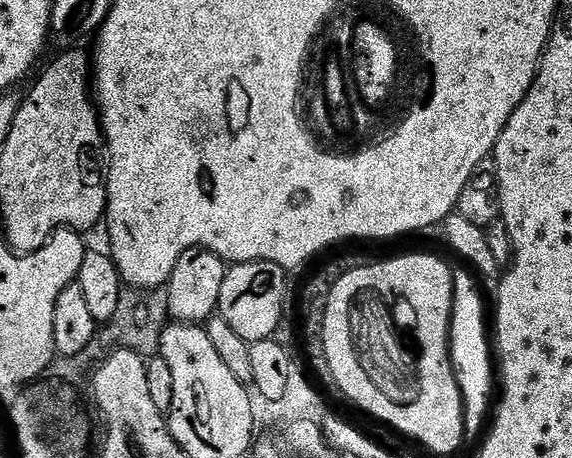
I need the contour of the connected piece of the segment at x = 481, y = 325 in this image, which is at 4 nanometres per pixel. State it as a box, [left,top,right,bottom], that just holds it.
[451,273,493,431]

